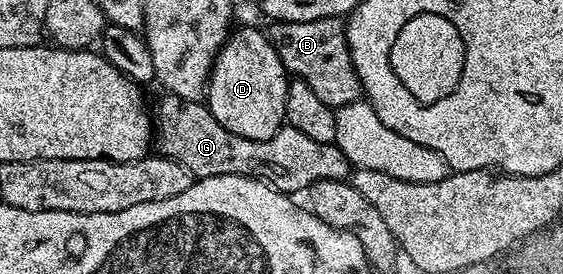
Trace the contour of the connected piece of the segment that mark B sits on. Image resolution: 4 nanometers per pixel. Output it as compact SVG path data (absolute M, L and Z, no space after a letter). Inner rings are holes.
M340 16L323 18L315 22L280 22L272 25L271 39L277 47L286 73L298 80L305 80L311 90L327 107L334 110L354 104L362 99L361 79L351 62L349 43L345 37L346 21Z

